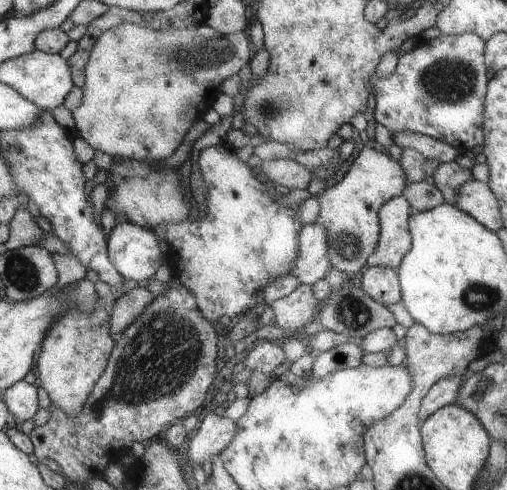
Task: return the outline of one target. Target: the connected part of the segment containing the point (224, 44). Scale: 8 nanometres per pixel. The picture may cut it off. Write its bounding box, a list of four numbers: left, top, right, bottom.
[74,24,252,164]

